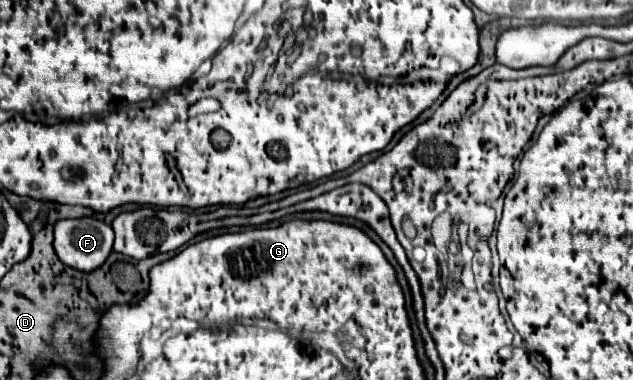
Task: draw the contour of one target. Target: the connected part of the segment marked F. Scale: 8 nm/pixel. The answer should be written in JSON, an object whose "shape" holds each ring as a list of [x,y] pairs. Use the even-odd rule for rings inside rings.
{"shape":[[[61,219],[55,223],[53,249],[57,257],[79,271],[93,271],[99,267],[113,247],[111,225],[93,219]]]}

